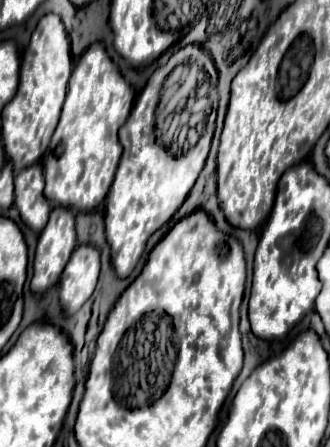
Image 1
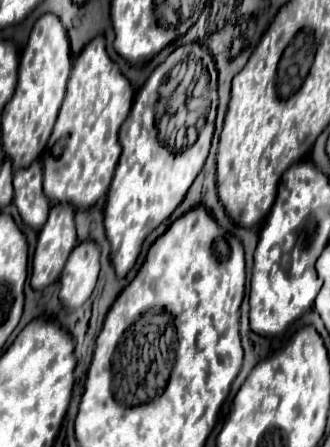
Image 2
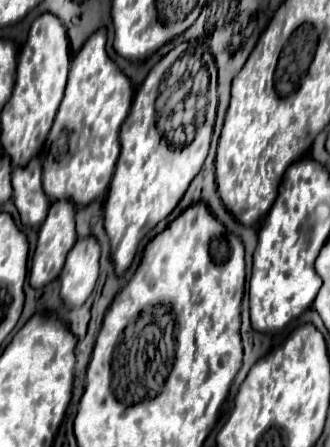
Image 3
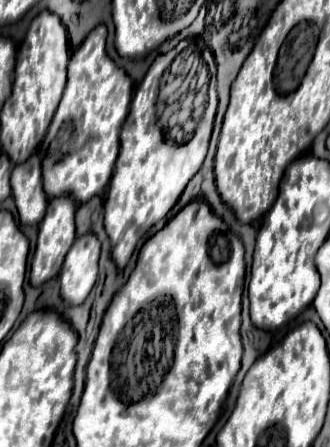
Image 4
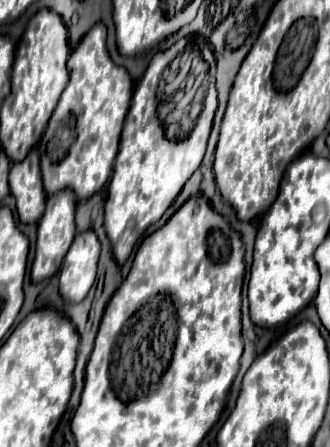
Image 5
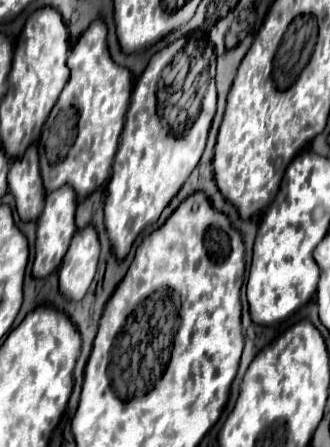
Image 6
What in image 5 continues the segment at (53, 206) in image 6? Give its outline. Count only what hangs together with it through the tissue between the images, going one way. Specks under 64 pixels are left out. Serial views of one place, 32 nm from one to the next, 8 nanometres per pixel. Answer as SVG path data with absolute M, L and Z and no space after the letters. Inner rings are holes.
M64 188L64 192L56 192L52 196L46 198L46 210L44 216L38 222L38 240L36 240L36 258L32 264L32 280L40 282L44 278L50 278L52 274L58 272L72 240L76 234L76 226L74 226L74 212L76 212L76 196L72 196L72 192L68 192L68 188Z

